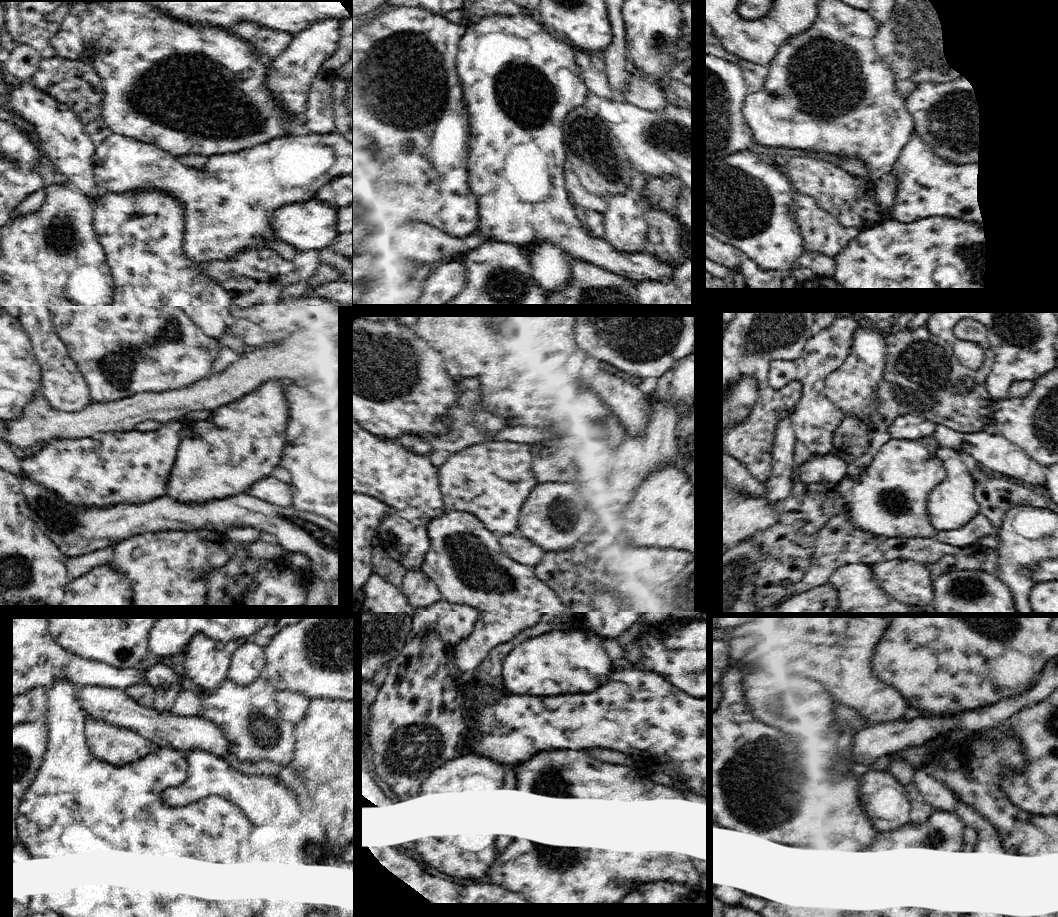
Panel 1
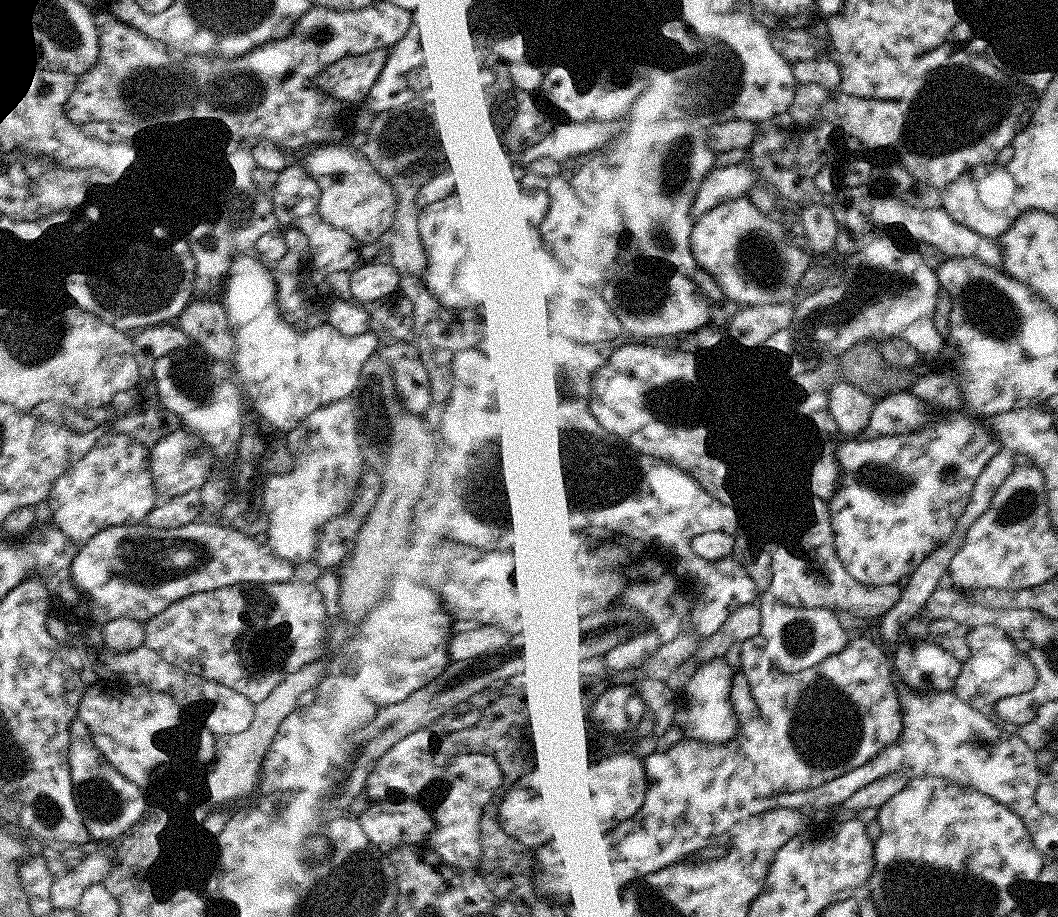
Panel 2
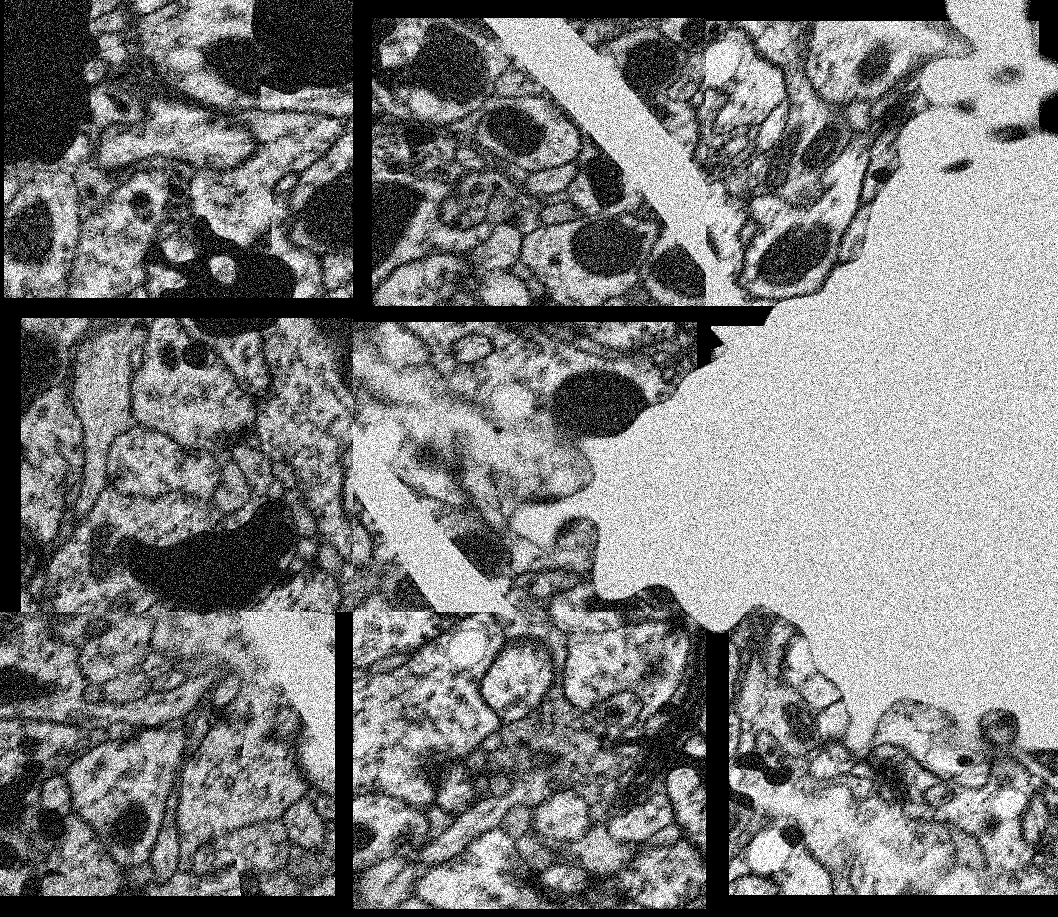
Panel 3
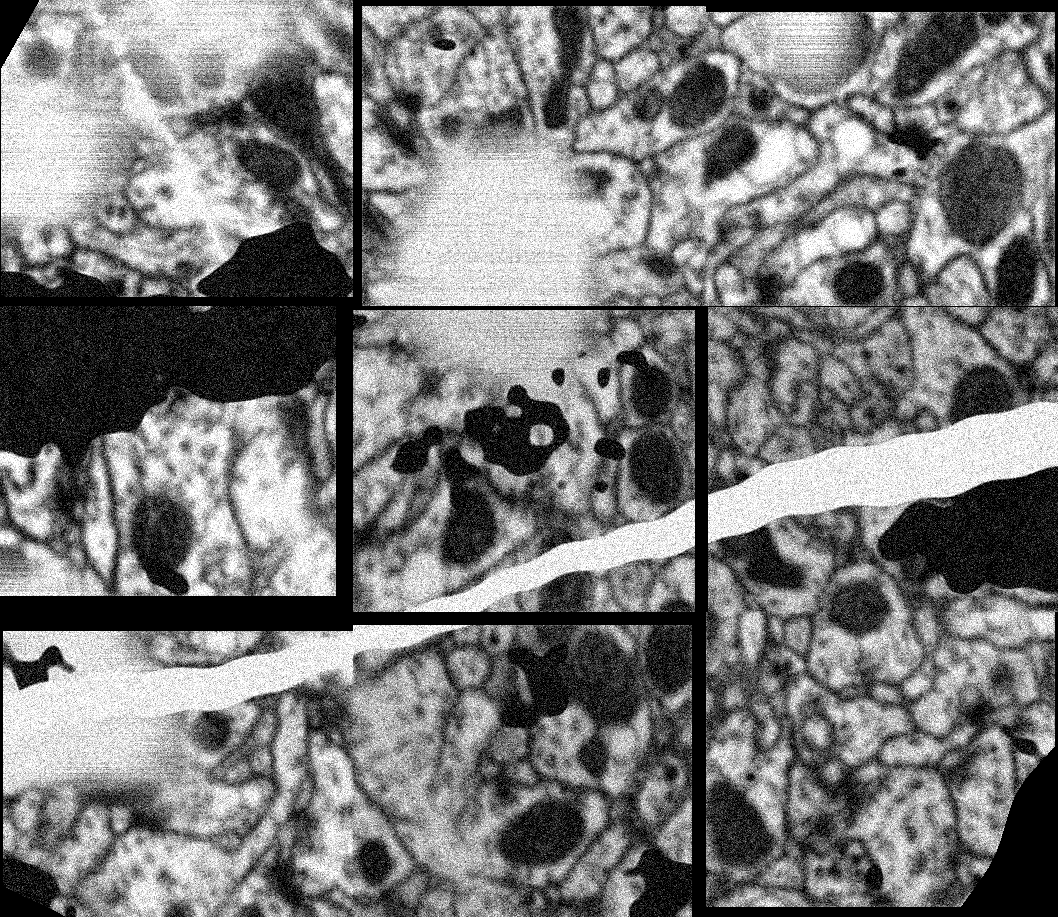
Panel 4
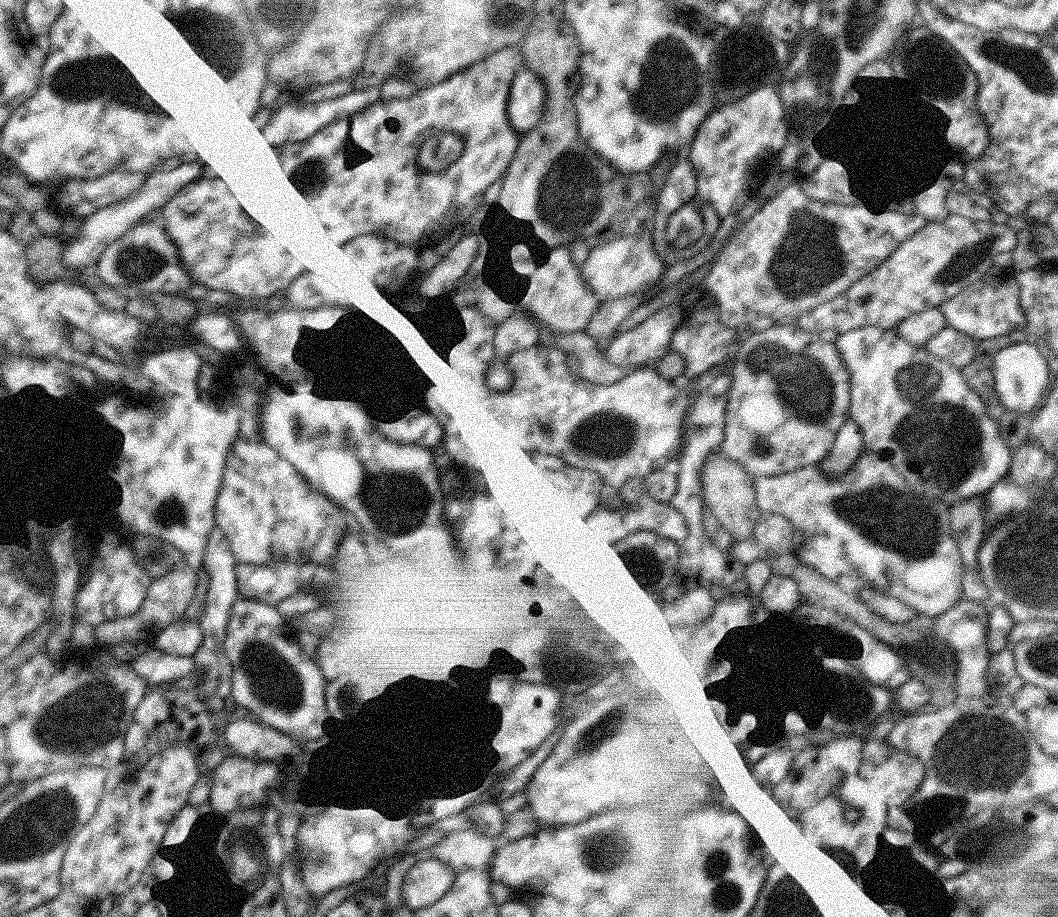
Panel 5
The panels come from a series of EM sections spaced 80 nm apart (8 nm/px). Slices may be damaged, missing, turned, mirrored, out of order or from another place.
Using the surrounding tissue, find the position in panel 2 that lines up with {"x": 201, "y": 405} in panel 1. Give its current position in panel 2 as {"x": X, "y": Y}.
{"x": 337, "y": 647}

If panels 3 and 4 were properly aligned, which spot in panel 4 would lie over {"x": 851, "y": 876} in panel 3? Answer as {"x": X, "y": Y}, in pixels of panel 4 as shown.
{"x": 804, "y": 315}

